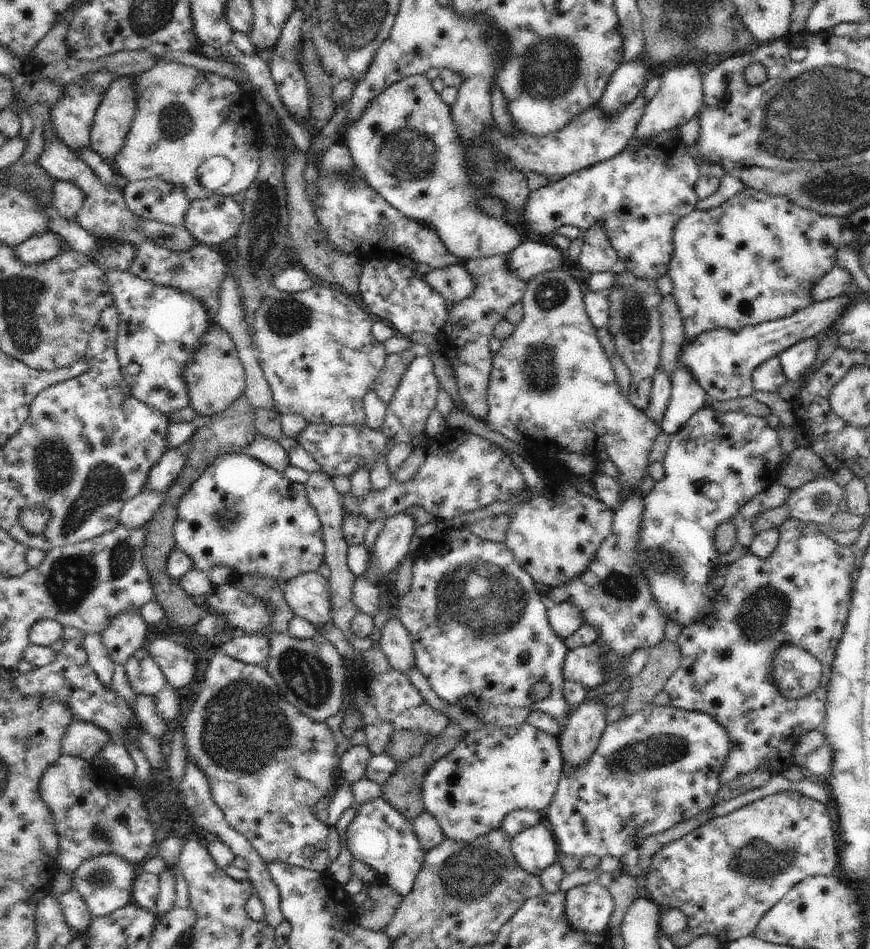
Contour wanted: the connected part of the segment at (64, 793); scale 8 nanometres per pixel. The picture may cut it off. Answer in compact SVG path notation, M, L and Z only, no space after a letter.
M60 755L49 767L46 767L46 772L40 779L39 791L57 822L59 868L68 872L72 877L72 883L74 869L93 856L114 853L140 866L148 859L148 852L152 850L154 840L159 837L157 829L150 822L142 796L138 793L134 782L116 772L104 770L92 761Z

